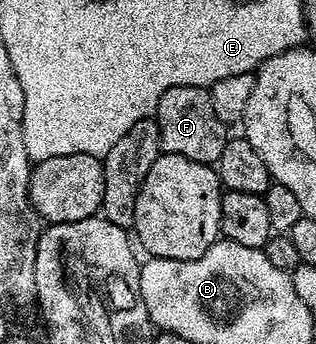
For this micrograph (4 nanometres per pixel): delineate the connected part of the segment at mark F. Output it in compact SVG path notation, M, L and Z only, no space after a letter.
M174 87L159 99L153 116L159 127L159 145L166 154L189 157L208 165L218 164L221 149L225 149L229 138L228 128L213 113L213 101L206 87Z

